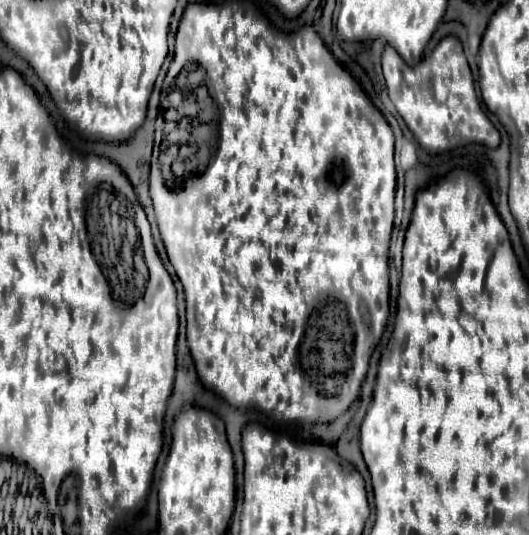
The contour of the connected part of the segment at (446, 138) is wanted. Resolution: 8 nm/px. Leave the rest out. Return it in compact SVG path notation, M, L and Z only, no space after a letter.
M456 36L442 38L438 46L416 66L408 66L392 46L386 46L382 52L382 70L392 104L416 136L418 144L430 154L452 150L468 142L488 146L500 144L500 132L480 108L472 72L464 56L462 42Z

